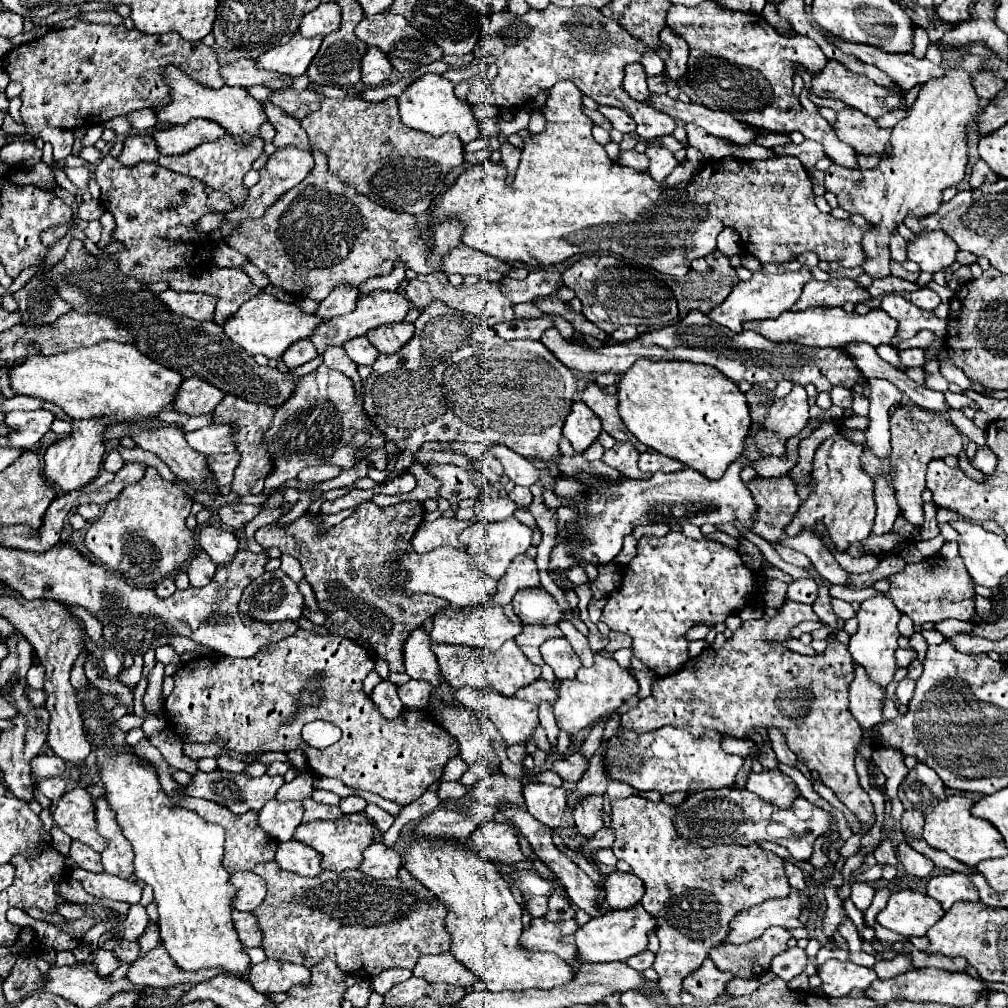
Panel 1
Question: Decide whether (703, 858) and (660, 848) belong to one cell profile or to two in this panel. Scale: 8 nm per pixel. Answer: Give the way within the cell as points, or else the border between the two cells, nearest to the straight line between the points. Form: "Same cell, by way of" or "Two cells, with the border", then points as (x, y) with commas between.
Same cell, by way of (661, 852)

